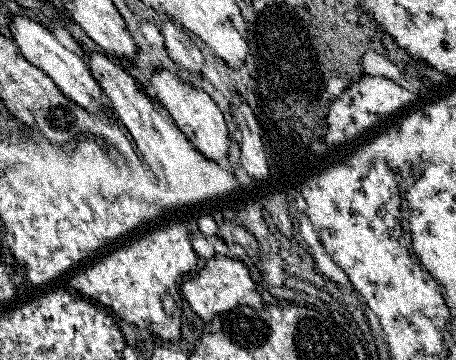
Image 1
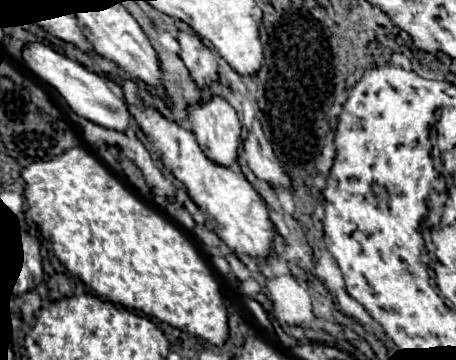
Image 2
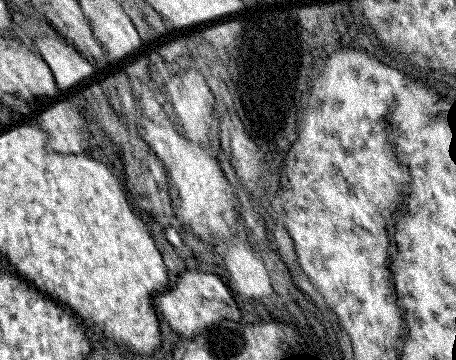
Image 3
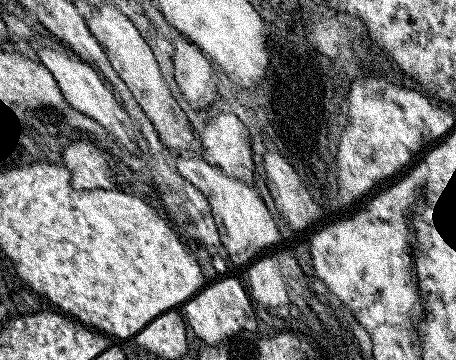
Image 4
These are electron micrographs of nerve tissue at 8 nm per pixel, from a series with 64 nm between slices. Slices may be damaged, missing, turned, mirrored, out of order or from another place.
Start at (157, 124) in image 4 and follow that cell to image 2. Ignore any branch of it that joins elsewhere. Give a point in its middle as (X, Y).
(116, 35)

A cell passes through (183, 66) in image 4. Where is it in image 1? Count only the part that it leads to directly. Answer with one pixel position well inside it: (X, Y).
(183, 52)

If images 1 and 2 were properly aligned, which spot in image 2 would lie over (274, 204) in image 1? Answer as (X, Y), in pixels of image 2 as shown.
(292, 240)

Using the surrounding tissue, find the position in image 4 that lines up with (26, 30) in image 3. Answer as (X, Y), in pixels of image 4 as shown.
(19, 32)

